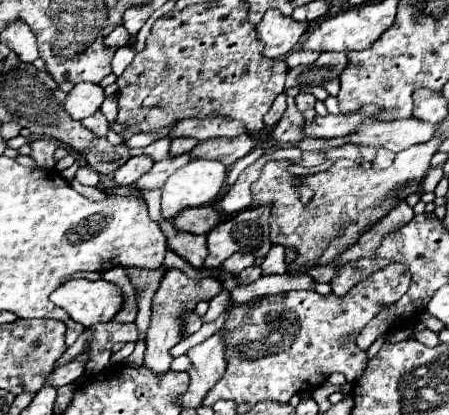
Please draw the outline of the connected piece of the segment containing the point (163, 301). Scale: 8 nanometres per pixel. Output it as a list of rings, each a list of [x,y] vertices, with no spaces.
[[[169,269],[165,273],[165,277],[161,279],[161,285],[157,289],[157,293],[152,298],[151,311],[153,311],[153,315],[151,315],[147,335],[145,335],[147,337],[145,339],[147,341],[145,367],[153,369],[157,373],[169,371],[169,363],[173,361],[173,357],[169,355],[169,349],[183,339],[183,313],[193,313],[195,305],[199,301],[211,301],[221,289],[223,289],[223,285],[215,277],[193,281],[185,273],[181,273],[179,269]]]

